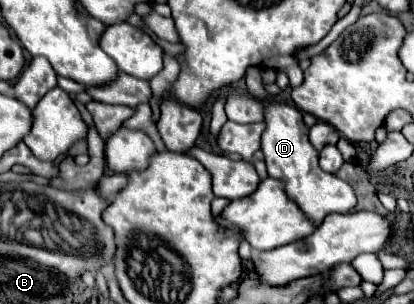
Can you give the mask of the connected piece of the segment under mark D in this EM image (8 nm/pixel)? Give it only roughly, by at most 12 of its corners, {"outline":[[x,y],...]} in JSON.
{"outline":[[248,92],[266,102],[262,152],[270,178],[320,226],[356,206],[354,190],[322,172],[296,106],[266,94]]}

